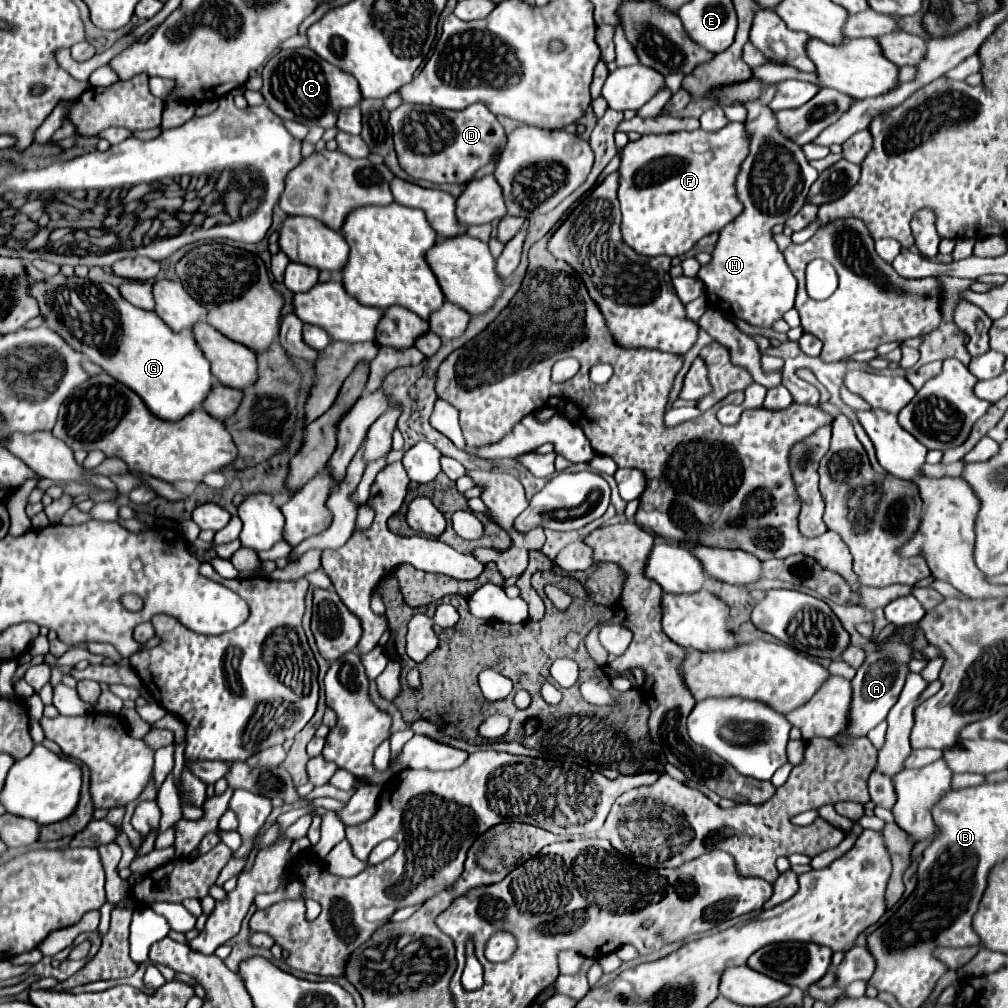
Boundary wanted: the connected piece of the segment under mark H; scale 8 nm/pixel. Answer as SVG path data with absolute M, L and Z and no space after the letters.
M767 84L759 98L743 104L747 108L745 130L749 134L749 156L741 164L735 180L743 212L721 228L709 264L701 266L697 274L707 288L709 308L731 312L735 318L767 328L793 308L797 292L797 280L779 252L771 228L799 212L807 200L809 186L817 180L817 170L809 164L803 150L777 128L775 112L769 108L773 96L775 84Z

